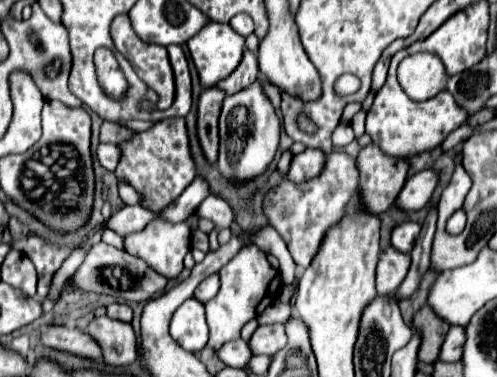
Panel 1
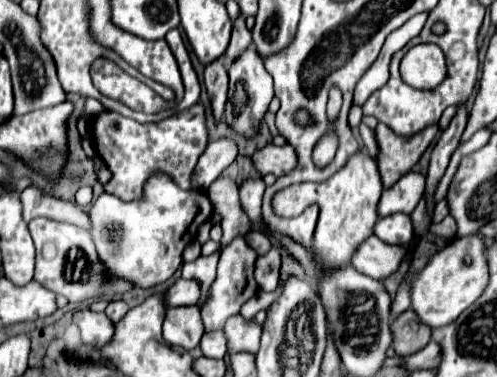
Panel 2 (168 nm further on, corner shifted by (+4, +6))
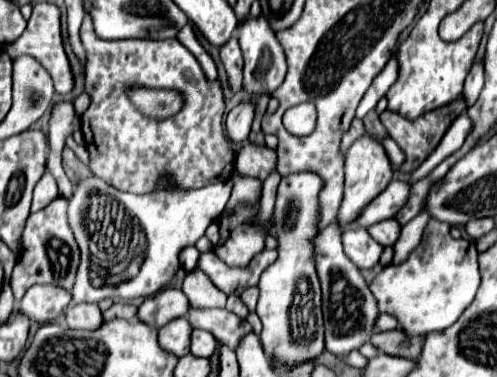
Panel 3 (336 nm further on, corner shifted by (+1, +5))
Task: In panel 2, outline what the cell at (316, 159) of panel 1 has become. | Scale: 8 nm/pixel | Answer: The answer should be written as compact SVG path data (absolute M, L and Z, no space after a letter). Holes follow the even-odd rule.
M285 144L285 146L265 146L261 150L257 150L253 154L253 162L255 162L255 168L265 176L265 174L275 174L277 178L283 176L283 174L289 174L295 166L297 166L297 154L295 154L295 148L291 144Z

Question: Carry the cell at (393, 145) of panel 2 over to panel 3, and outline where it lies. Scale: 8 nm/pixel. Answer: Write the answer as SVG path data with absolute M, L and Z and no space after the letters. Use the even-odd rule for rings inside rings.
M460 95L456 101L452 101L452 103L444 105L444 107L438 107L438 109L434 109L434 111L428 111L426 115L420 115L420 117L414 119L414 121L406 119L406 117L390 111L390 109L386 109L386 111L380 115L380 119L382 119L384 127L388 129L390 137L392 137L392 139L400 145L400 149L406 153L406 161L404 161L404 165L402 165L402 173L412 173L418 165L422 165L422 161L430 155L430 151L436 149L436 145L438 145L440 139L444 137L446 129L450 127L450 123L452 123L462 111L466 111L466 109L468 109L468 107L466 107L466 101L464 101L462 95Z

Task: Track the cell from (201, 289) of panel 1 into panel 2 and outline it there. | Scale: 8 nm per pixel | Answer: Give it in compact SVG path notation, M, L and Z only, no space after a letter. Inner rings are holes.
M177 280L165 292L165 302L169 308L173 306L191 306L201 298L201 282L197 280Z

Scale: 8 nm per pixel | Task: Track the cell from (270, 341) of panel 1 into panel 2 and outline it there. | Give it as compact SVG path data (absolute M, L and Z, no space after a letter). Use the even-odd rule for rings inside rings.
M239 314L235 318L229 318L225 326L229 352L253 352L255 354L259 350L261 332L263 332L263 326L257 324L255 320L247 322Z

